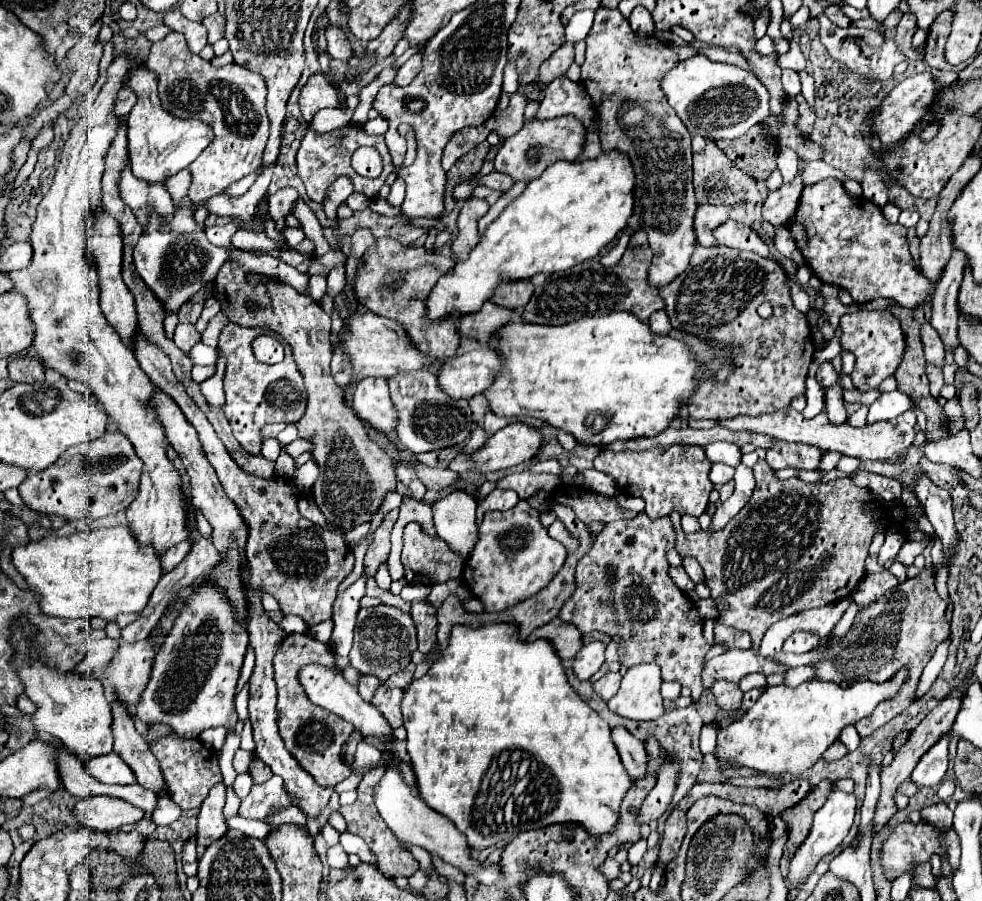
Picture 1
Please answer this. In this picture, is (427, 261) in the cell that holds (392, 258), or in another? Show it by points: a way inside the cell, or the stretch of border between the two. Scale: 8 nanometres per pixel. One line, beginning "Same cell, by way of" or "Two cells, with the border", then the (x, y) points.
Same cell, by way of (410, 262)

